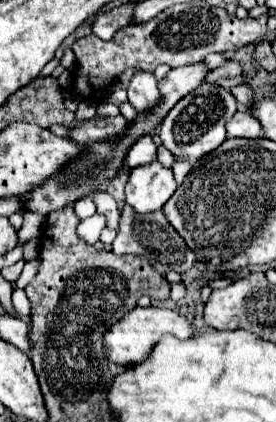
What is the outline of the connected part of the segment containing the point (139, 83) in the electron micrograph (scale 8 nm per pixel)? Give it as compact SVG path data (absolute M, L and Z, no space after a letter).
M137 72L131 78L127 94L129 94L131 106L139 114L143 114L151 108L157 108L161 104L161 94L159 94L159 88L157 88L157 80L151 72Z

